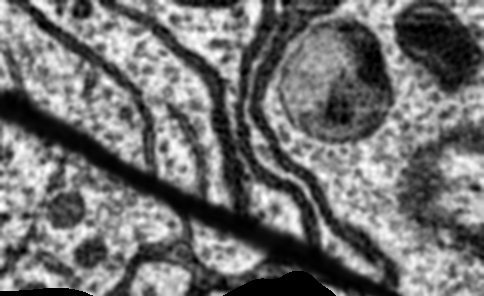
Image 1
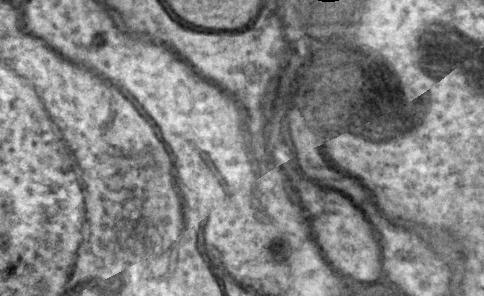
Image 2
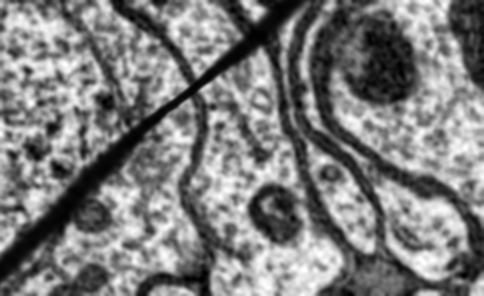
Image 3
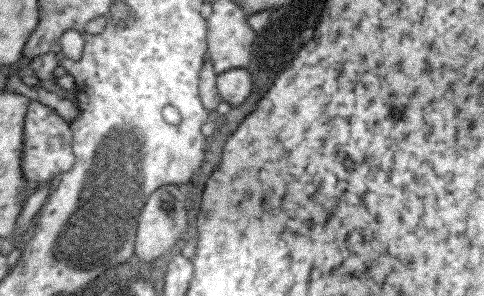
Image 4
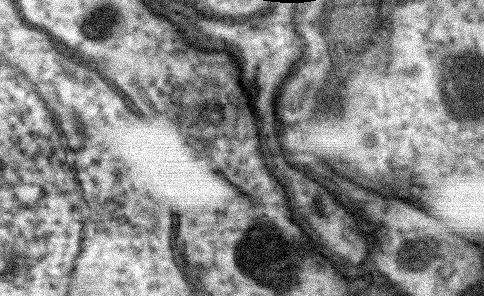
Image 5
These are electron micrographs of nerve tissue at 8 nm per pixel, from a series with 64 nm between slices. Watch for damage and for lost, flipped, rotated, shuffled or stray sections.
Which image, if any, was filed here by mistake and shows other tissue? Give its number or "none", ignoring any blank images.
4

